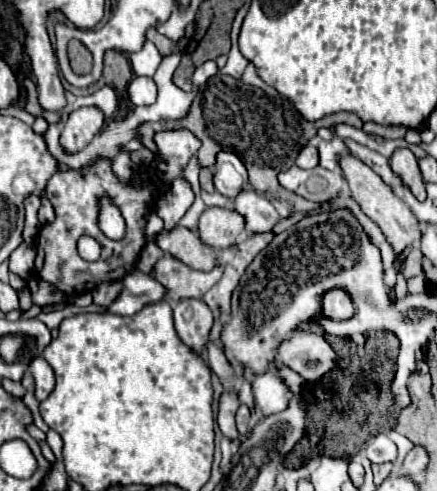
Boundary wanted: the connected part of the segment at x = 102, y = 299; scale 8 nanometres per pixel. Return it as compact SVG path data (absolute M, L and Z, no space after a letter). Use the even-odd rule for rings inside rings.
M116 280L116 282L102 282L94 292L92 292L92 296L94 296L94 304L98 304L98 306L110 306L118 296L120 296L120 290L122 290L124 286L122 286L122 282L120 280Z

